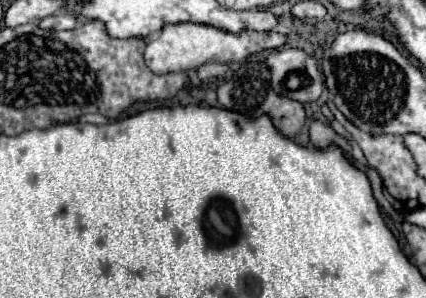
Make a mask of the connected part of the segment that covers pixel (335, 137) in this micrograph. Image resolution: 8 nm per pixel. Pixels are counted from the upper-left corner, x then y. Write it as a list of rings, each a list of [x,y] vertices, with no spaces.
[[[315,120],[315,122],[311,124],[309,132],[311,132],[311,146],[315,146],[315,148],[325,148],[327,144],[333,142],[333,144],[339,144],[347,154],[351,152],[349,140],[343,138],[343,136],[339,136],[329,124],[325,124],[325,122],[321,122],[321,120]]]

